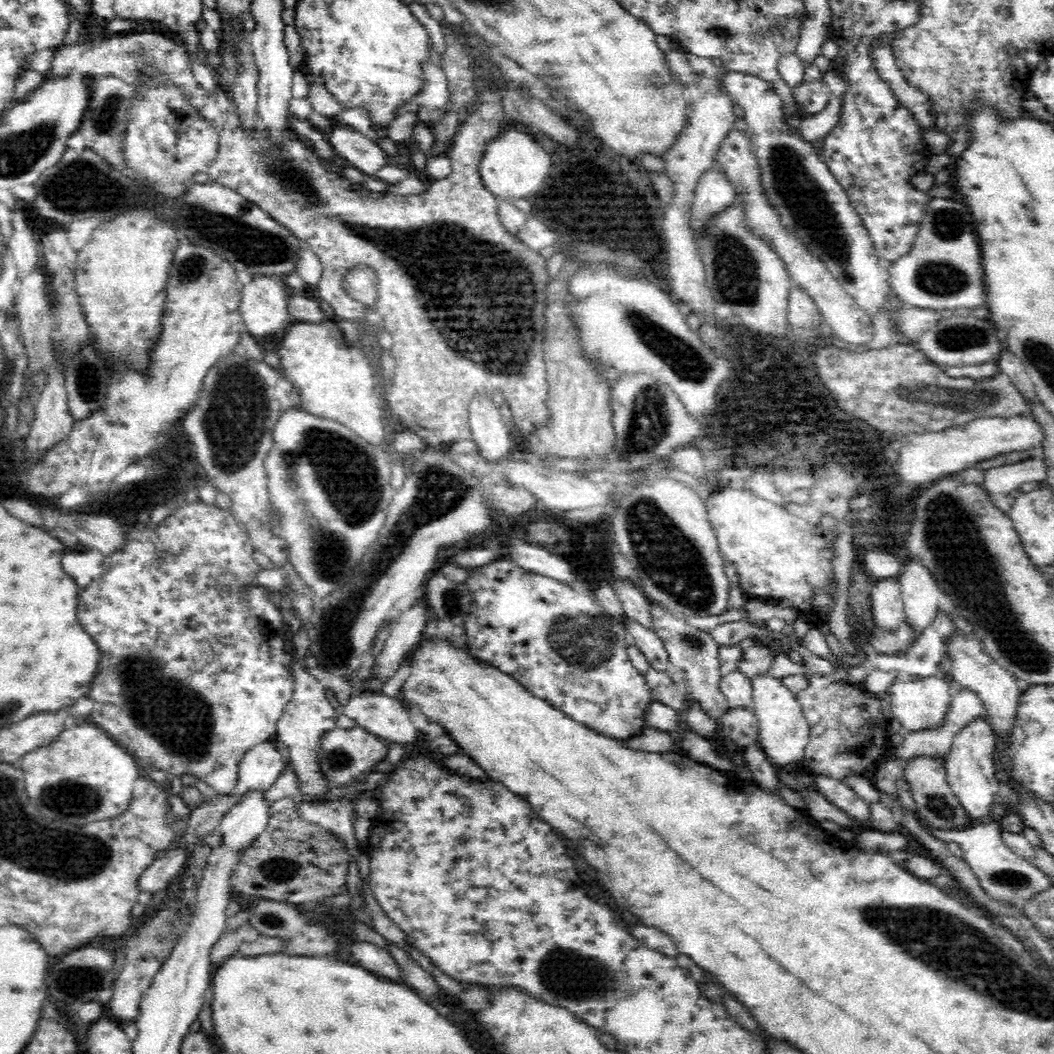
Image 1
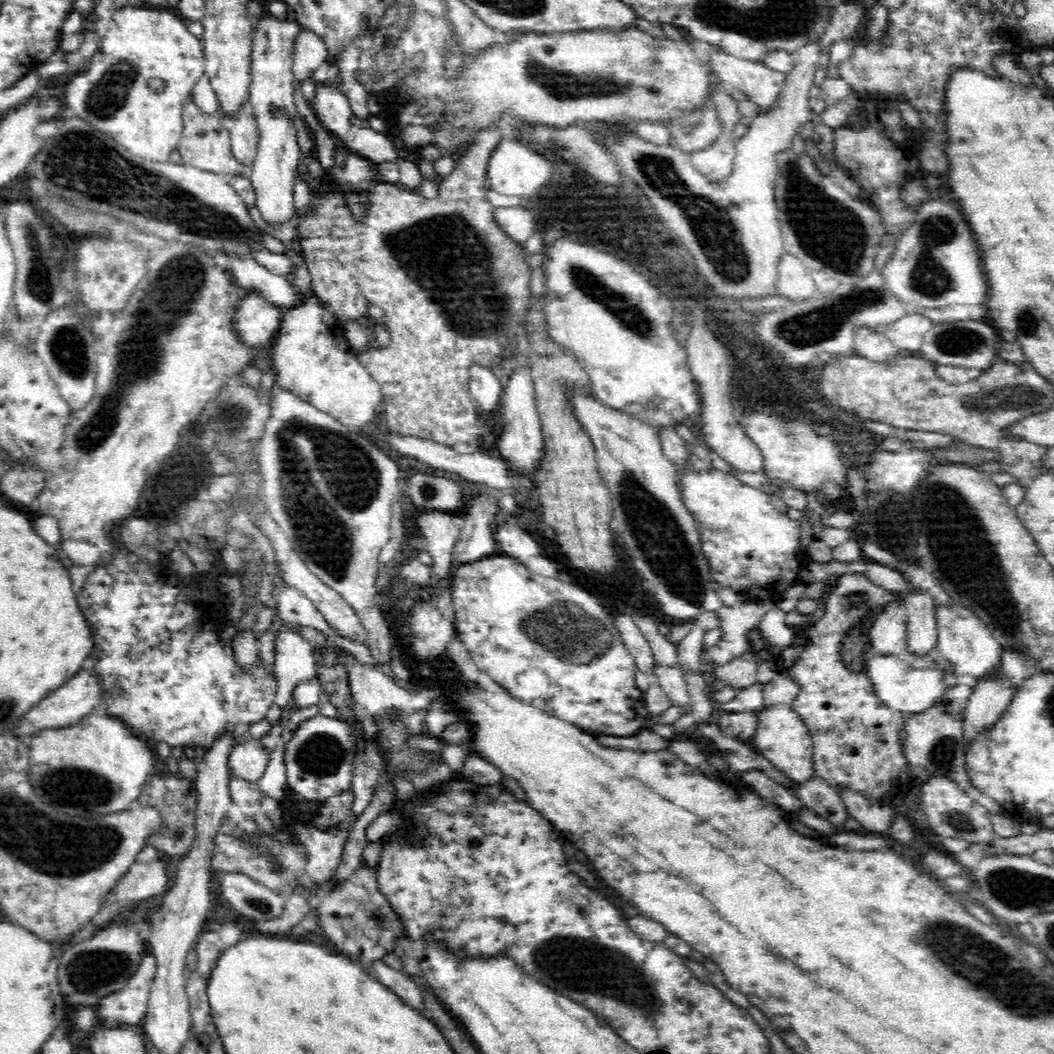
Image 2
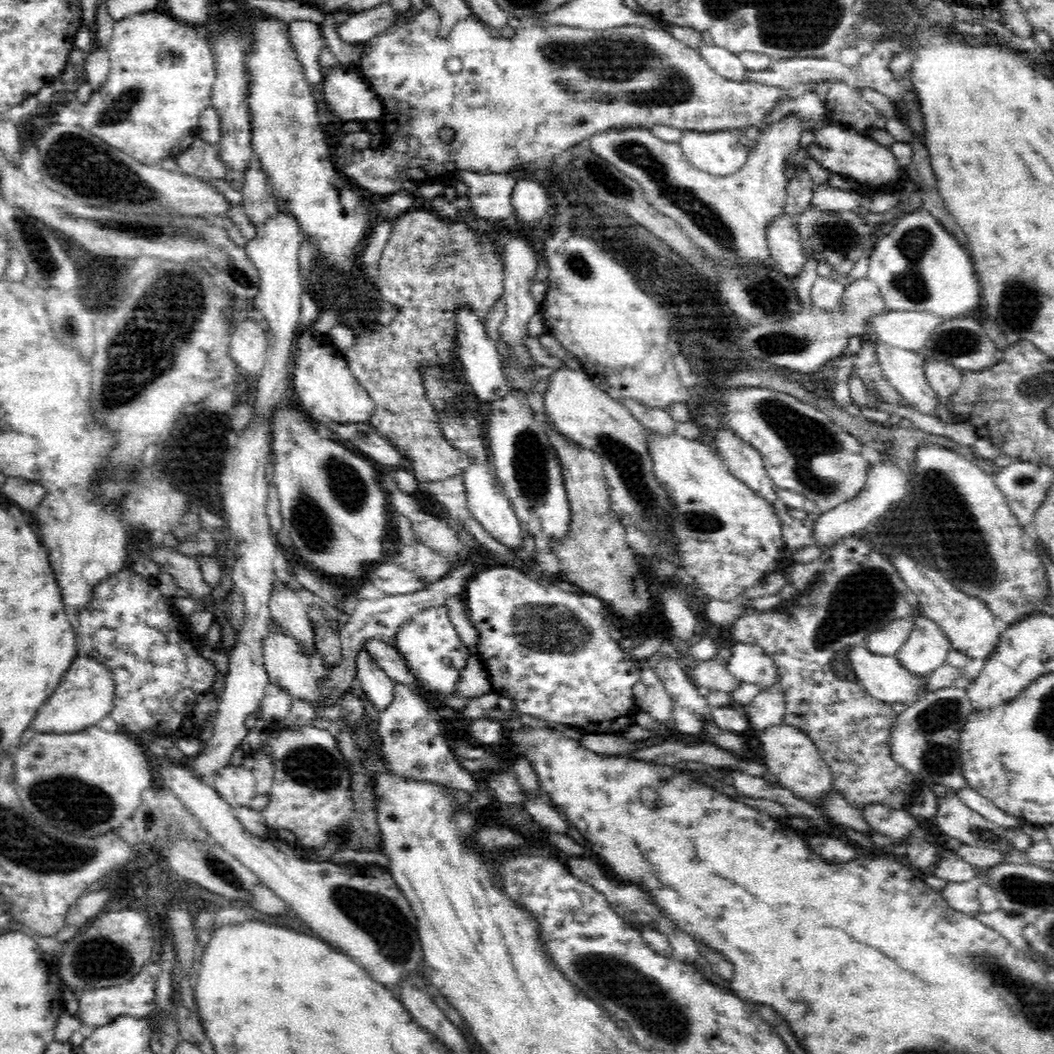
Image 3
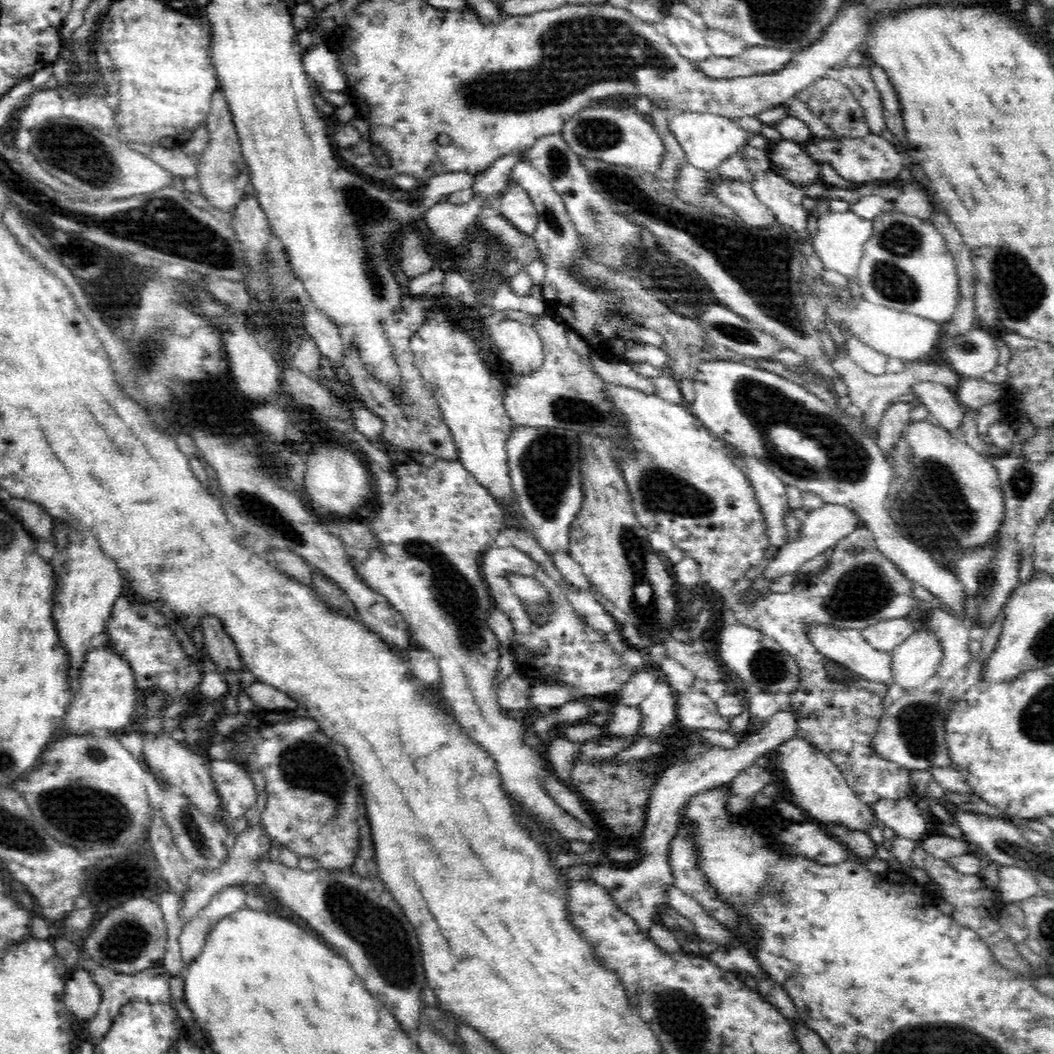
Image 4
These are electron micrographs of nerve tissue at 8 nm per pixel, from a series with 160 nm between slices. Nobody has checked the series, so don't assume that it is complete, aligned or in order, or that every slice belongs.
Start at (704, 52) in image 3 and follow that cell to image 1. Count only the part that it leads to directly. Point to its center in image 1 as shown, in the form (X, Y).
(795, 180)

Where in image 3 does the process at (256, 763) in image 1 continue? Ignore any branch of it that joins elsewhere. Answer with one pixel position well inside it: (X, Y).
(236, 785)

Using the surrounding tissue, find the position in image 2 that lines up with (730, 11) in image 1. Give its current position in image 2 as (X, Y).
(730, 3)

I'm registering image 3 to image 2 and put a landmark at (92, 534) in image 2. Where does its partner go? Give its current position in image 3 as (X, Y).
(88, 531)

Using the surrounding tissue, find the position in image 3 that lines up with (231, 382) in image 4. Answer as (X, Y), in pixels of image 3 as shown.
(228, 384)

